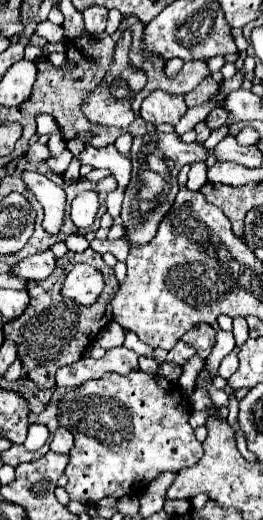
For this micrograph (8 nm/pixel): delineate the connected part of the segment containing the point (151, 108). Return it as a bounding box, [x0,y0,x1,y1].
[140,92,186,126]

